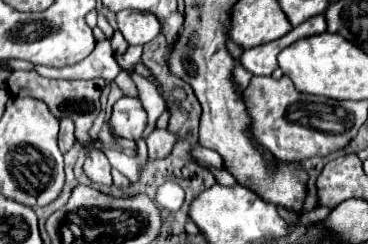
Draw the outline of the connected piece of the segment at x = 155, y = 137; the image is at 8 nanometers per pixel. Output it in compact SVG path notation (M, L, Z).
M156 127L156 129L148 135L148 139L146 139L146 143L148 143L148 155L150 155L152 159L166 157L166 155L170 155L172 147L176 145L176 141L178 141L178 135L176 135L176 133L172 133L170 129L158 129L158 127Z

